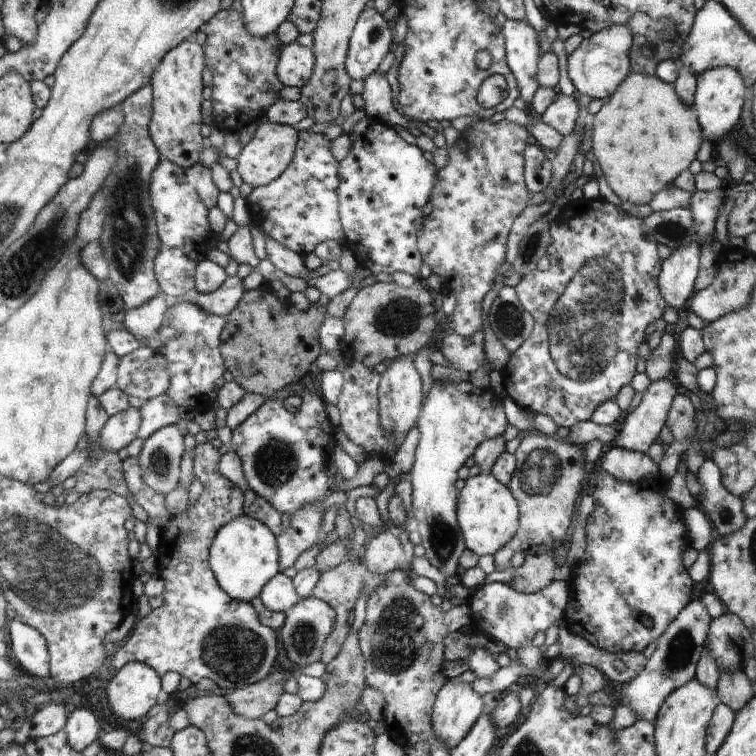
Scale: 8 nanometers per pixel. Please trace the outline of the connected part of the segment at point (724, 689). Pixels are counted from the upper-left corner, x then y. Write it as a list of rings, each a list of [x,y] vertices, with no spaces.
[[[719,668],[719,678],[715,686],[715,694],[719,696],[719,702],[731,708],[735,714],[755,696],[751,690],[749,680],[745,678],[743,670],[723,670]]]

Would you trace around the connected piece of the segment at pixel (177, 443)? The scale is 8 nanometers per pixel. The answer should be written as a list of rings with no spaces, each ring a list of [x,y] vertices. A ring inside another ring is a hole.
[[[181,424],[165,426],[155,432],[139,454],[139,468],[147,488],[163,498],[179,488],[181,460],[185,456],[185,436]]]

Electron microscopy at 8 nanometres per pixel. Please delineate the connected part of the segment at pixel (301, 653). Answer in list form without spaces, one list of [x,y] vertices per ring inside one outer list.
[[[307,598],[307,600],[299,602],[293,608],[293,612],[289,612],[287,624],[281,630],[281,640],[283,640],[283,646],[287,650],[289,660],[293,664],[297,664],[299,668],[313,664],[313,662],[319,662],[323,656],[323,646],[325,646],[323,642],[327,640],[327,636],[331,636],[335,622],[337,622],[337,612],[327,602],[323,602],[319,598]]]

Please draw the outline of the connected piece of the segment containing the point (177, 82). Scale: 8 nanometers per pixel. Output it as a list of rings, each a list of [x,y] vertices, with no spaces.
[[[183,40],[175,50],[167,52],[153,74],[151,86],[155,88],[155,112],[151,118],[151,138],[159,146],[163,160],[181,168],[195,168],[199,154],[207,140],[201,136],[201,104],[203,104],[203,70],[207,66],[207,48],[195,40]]]

